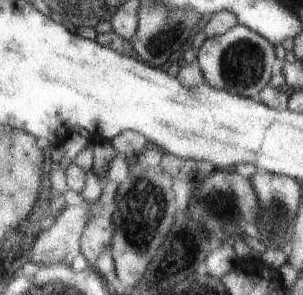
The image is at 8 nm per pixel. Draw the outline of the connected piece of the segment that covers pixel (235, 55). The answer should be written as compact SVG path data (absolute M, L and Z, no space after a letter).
M237 24L221 35L205 38L196 52L194 62L209 87L252 98L268 85L273 67L274 47L255 31Z

